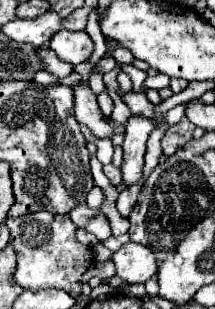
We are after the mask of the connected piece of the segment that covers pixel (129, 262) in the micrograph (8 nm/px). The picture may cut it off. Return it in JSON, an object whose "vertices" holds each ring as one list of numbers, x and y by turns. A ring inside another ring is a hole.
{"vertices":[[128,242,118,252,114,252,112,262,116,264,118,276,128,284,144,284,158,274,156,256,150,248,142,244]]}

